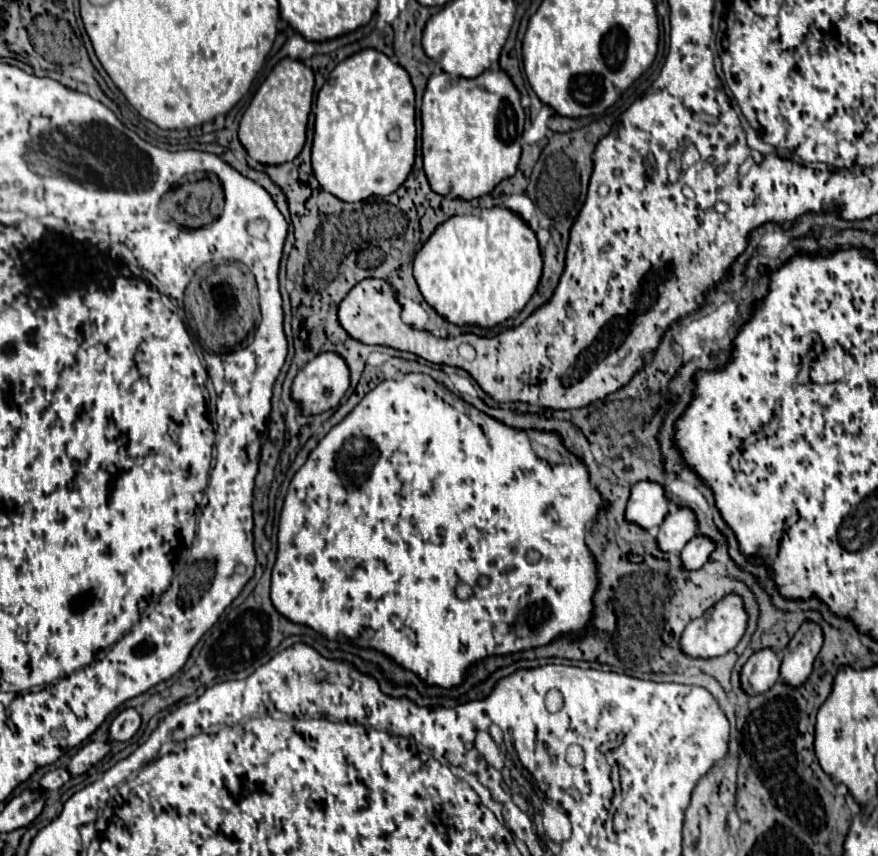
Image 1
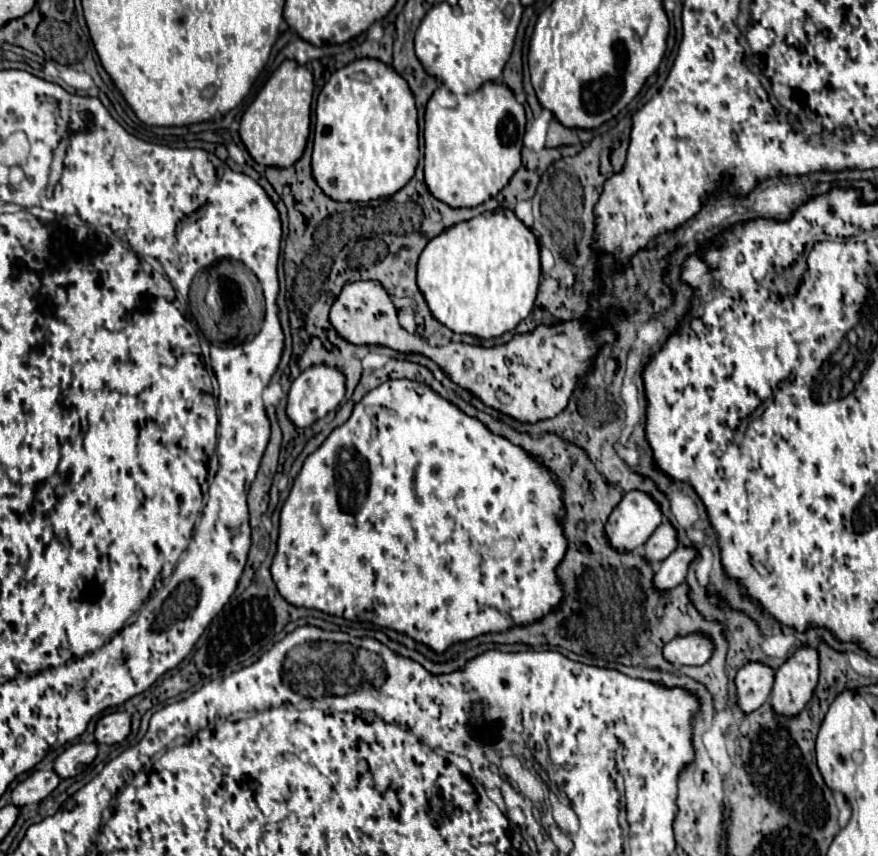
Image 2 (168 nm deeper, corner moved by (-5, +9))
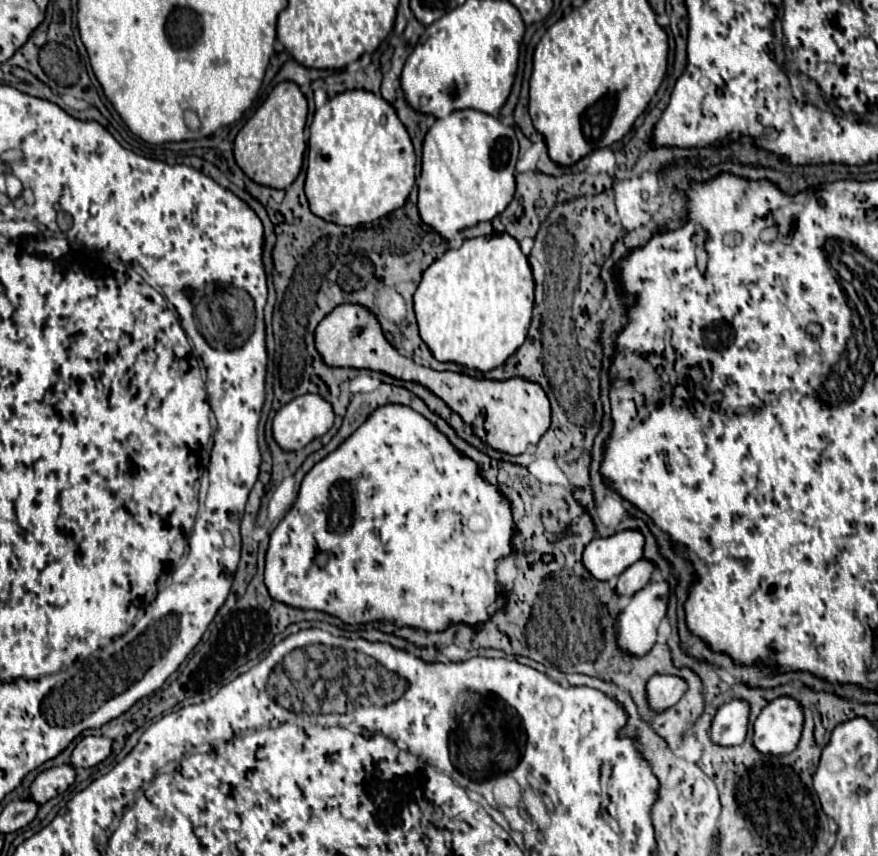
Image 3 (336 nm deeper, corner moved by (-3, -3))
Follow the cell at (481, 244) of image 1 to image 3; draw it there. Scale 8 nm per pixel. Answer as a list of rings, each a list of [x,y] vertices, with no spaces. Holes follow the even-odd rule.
[[[495,233],[485,237],[465,239],[459,249],[447,249],[443,257],[433,261],[421,277],[415,291],[415,315],[419,323],[421,339],[429,345],[431,353],[439,361],[463,363],[471,369],[489,371],[523,345],[533,311],[533,273],[519,243],[509,233]]]

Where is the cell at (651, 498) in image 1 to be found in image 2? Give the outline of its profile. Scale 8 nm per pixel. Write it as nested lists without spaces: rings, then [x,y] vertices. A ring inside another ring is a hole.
[[[629,491],[609,515],[605,537],[609,537],[613,549],[629,553],[647,543],[651,533],[661,525],[661,519],[659,505],[647,493]]]

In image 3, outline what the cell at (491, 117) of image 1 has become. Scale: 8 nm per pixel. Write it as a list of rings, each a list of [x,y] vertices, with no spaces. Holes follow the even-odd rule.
[[[461,109],[461,111],[453,111],[451,115],[443,117],[443,119],[435,119],[435,123],[429,127],[429,131],[425,135],[422,147],[421,177],[419,177],[419,215],[421,215],[421,219],[427,225],[431,225],[445,239],[453,237],[457,231],[461,231],[465,227],[477,225],[479,221],[493,219],[513,199],[513,193],[515,193],[515,161],[517,161],[517,155],[519,155],[519,143],[517,143],[517,137],[515,137],[513,127],[501,123],[501,119],[497,119],[493,115],[487,115],[483,111],[475,111],[475,109]]]

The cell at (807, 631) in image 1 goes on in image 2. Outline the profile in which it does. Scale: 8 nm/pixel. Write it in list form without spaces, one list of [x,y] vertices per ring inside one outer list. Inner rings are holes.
[[[801,647],[775,671],[775,683],[769,699],[773,713],[781,717],[795,717],[801,709],[805,709],[817,685],[817,663],[817,651]]]

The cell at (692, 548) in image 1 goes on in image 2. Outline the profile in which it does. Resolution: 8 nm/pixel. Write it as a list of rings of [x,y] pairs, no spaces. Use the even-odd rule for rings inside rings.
[[[679,547],[675,549],[665,561],[657,565],[657,573],[653,577],[653,587],[661,591],[669,591],[685,581],[689,563],[697,555],[697,549],[693,547]]]

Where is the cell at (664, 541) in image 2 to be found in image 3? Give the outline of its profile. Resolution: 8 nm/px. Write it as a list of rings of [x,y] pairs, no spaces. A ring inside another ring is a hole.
[[[639,559],[637,563],[633,563],[629,569],[625,569],[619,577],[619,583],[617,583],[617,589],[619,593],[623,593],[625,597],[627,595],[633,595],[637,593],[639,589],[643,589],[647,585],[647,581],[651,579],[651,575],[657,571],[655,563],[649,561],[649,559]]]

